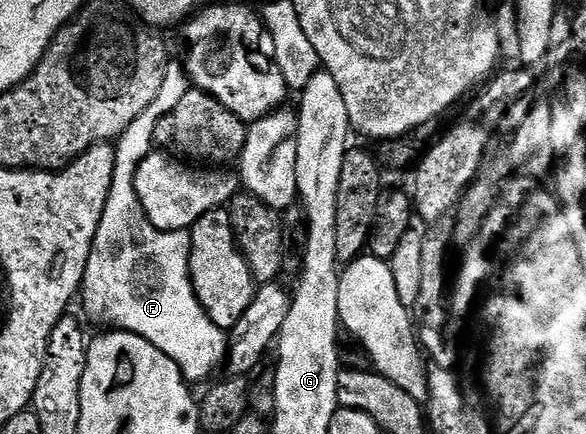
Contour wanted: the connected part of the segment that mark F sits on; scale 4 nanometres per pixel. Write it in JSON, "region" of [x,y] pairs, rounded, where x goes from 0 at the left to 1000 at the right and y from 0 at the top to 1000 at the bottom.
{"region":[[[288,147],[280,159],[280,182],[276,184],[276,203],[270,203],[270,221],[263,221],[263,240],[256,240],[256,249],[249,249],[249,258],[242,258],[242,267],[235,267],[235,276],[229,276],[229,286],[222,286],[222,295],[215,295],[215,304],[206,309],[196,329],[198,376],[195,378],[195,415],[188,424],[188,452],[181,461],[181,479],[174,488],[174,507],[167,516],[167,535],[160,544],[160,562],[154,581],[154,599],[147,608],[147,627],[143,629],[143,657],[140,661],[140,689],[143,687],[143,714],[164,742],[172,742],[172,753],[189,756],[193,760],[213,760],[224,770],[242,774],[249,783],[256,783],[256,793],[263,793],[263,802],[270,802],[278,816],[287,820],[290,829],[297,829],[297,839],[307,843],[307,855],[314,859],[316,873],[323,882],[333,885],[346,871],[355,871],[362,862],[362,850],[377,834],[386,820],[386,770],[384,763],[372,758],[358,737],[358,728],[352,728],[352,719],[345,710],[345,700],[338,700],[334,675],[328,661],[328,647],[321,634],[321,592],[324,590],[324,562],[328,560],[328,541],[321,530],[271,530],[263,525],[263,516],[256,516],[256,507],[247,500],[246,484],[239,477],[239,463],[232,449],[232,396],[242,369],[261,353],[263,339],[259,316],[263,313],[263,286],[273,272],[285,272],[294,256],[304,249],[304,240],[311,230],[311,221],[317,221],[317,212],[324,205],[324,191],[319,171],[305,150]]]}

